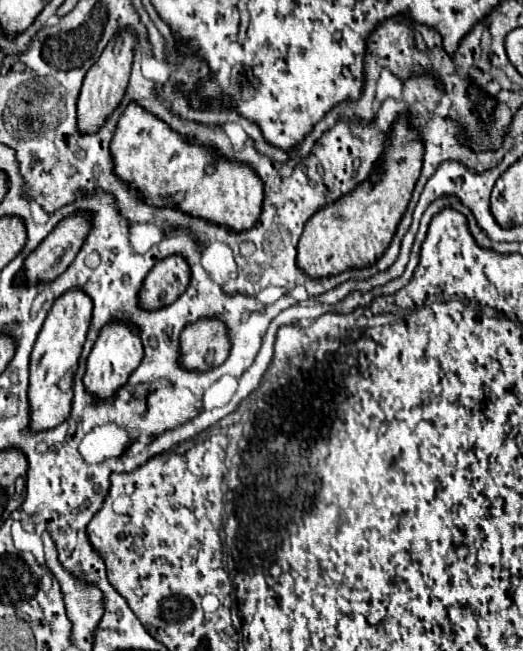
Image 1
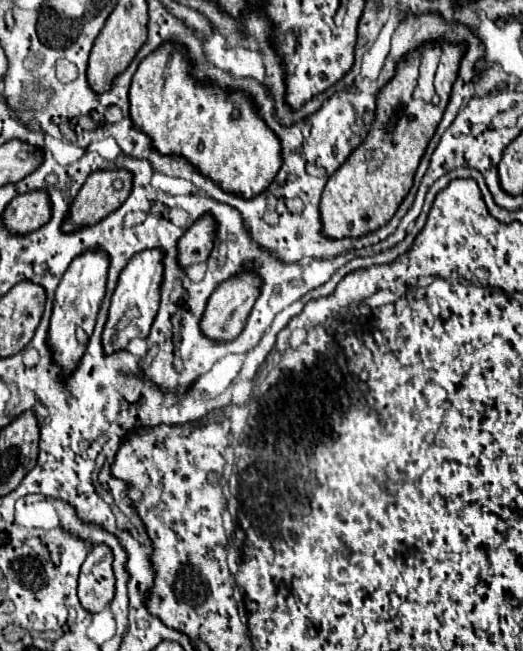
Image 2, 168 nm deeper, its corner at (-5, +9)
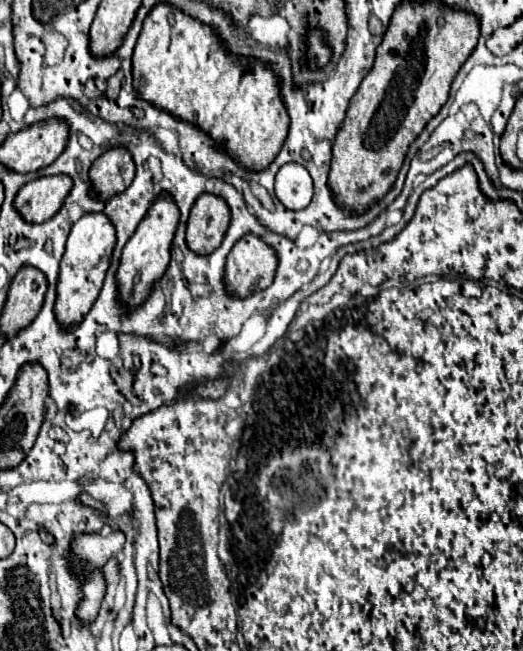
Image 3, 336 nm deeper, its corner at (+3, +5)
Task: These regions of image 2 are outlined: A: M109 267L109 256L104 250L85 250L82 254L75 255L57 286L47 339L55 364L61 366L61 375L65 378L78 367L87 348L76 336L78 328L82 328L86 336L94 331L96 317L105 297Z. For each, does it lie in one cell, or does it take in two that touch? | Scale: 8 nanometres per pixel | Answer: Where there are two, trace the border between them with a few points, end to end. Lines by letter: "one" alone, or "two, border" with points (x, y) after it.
A: one

